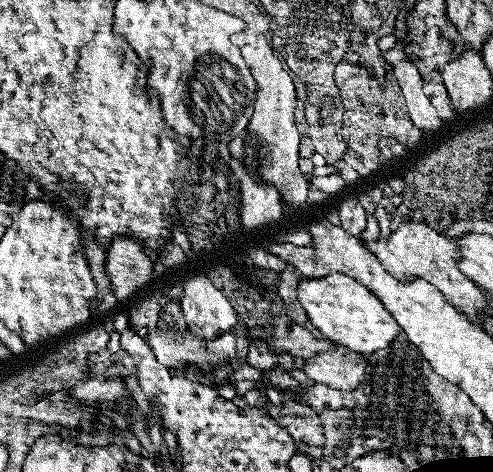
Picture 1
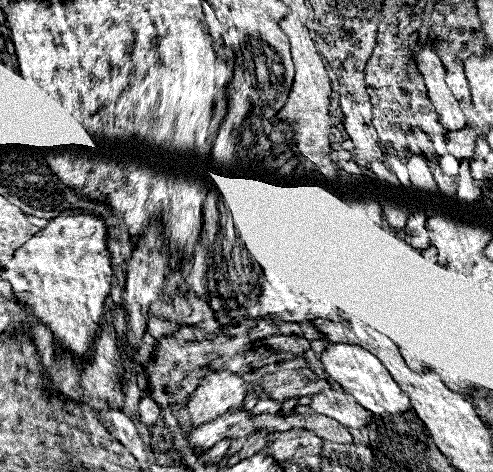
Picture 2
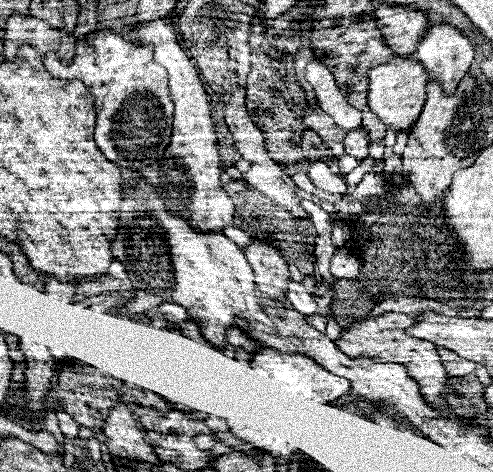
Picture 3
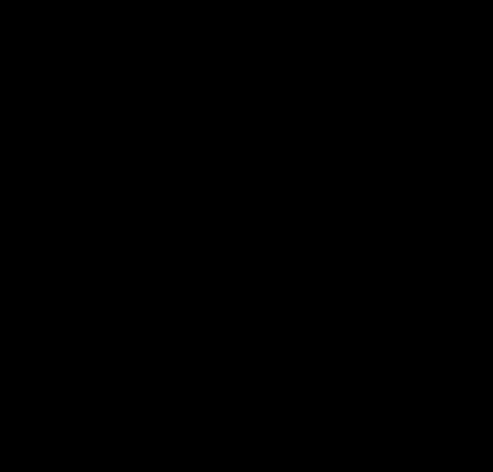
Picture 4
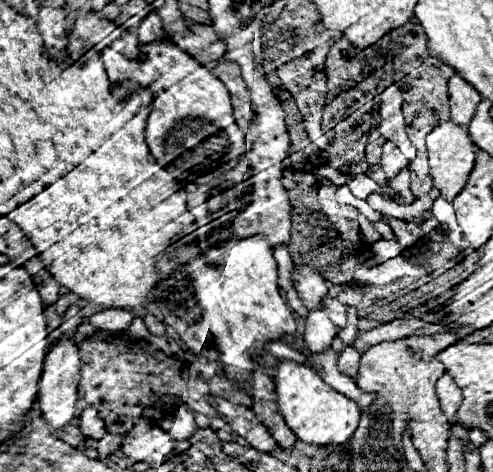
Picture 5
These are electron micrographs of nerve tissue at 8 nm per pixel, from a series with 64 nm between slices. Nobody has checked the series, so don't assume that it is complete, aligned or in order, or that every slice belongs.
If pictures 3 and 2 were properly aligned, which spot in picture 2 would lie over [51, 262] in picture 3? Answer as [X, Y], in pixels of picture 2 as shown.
[147, 228]

